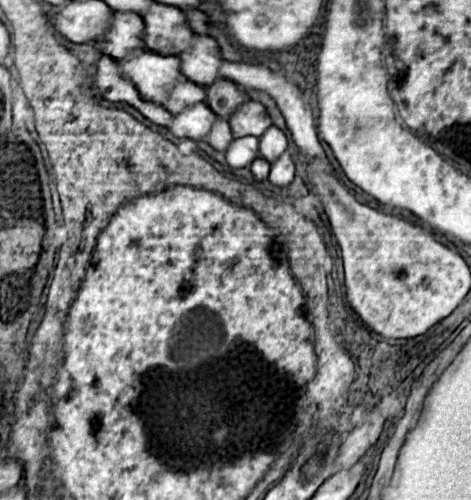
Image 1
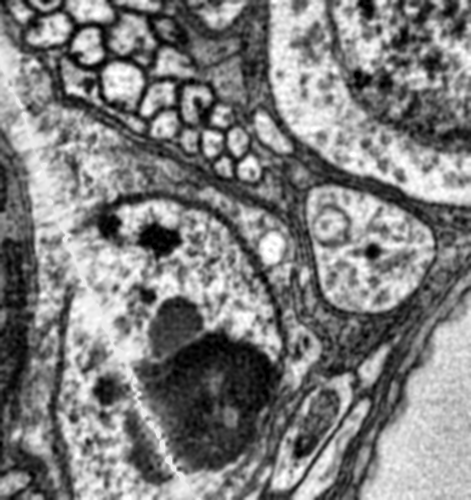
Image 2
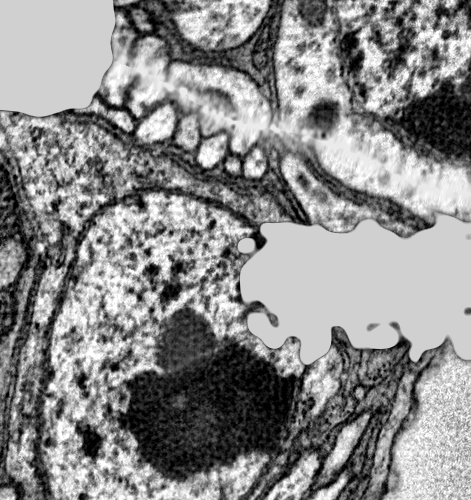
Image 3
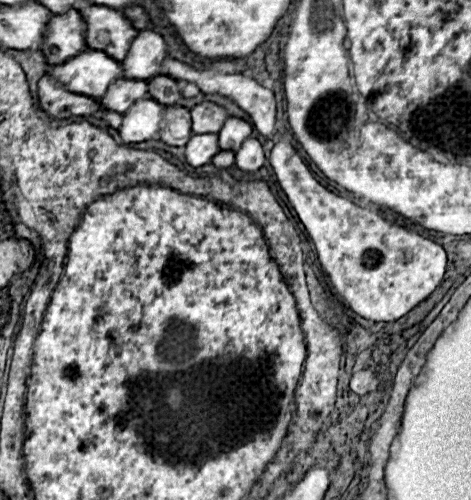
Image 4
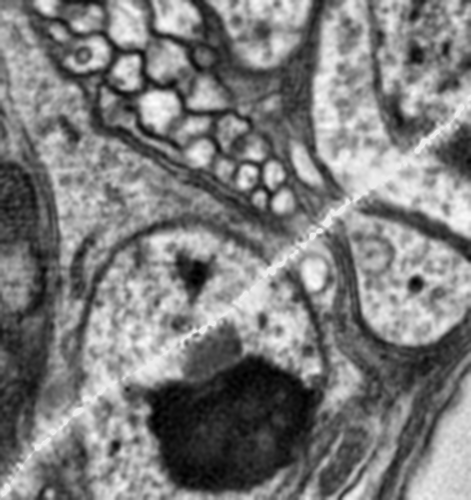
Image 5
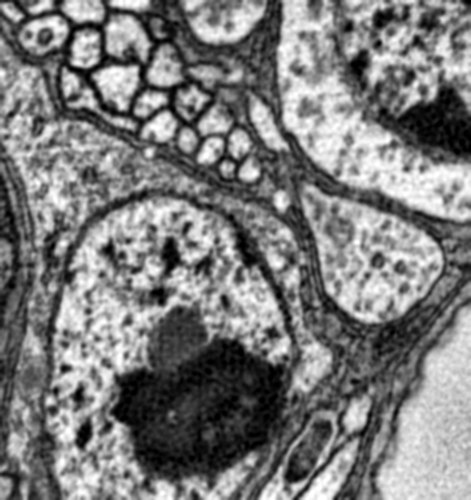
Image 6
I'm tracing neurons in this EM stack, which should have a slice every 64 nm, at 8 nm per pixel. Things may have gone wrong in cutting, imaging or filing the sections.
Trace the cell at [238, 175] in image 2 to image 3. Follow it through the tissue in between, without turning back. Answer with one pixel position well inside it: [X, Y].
[255, 166]

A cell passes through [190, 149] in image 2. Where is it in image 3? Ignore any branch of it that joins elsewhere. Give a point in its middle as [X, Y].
[188, 136]

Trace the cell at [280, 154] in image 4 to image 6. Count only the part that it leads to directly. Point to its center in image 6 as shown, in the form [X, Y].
[389, 264]

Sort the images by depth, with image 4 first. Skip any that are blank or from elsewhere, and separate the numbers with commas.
4, 3, 1, 6, 5, 2

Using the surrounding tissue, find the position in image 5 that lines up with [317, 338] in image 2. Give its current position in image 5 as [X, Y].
[355, 367]

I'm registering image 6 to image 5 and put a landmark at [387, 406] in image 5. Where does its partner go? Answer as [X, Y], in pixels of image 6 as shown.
[355, 383]

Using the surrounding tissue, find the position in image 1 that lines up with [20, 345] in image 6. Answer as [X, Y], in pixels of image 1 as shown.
[39, 330]

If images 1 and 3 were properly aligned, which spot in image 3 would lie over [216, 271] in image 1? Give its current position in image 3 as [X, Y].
[197, 274]

